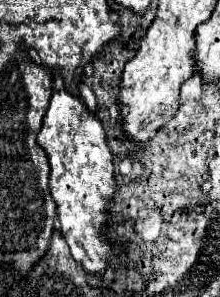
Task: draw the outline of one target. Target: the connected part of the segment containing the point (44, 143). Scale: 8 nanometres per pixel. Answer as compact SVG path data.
M54 89L50 107L46 111L42 129L36 137L38 145L48 153L48 163L50 163L50 195L58 205L58 219L62 223L62 235L70 247L70 253L88 273L104 273L108 267L108 259L114 255L112 243L104 235L104 225L108 221L108 199L116 193L116 183L114 183L114 165L112 165L112 153L106 145L106 135L104 127L98 121L98 117L86 107L86 103L68 93L66 89Z

